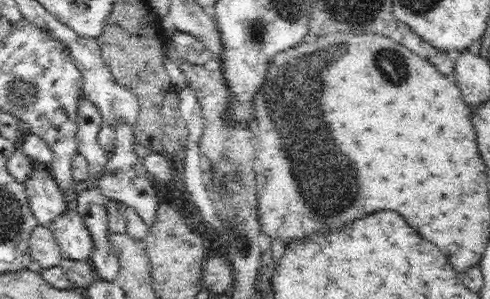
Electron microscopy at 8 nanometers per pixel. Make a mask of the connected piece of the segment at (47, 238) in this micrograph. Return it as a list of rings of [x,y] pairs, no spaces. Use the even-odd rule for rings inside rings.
[[[36,226],[33,229],[29,241],[29,254],[32,256],[32,261],[38,263],[42,271],[60,266],[63,258],[55,235],[49,227],[44,226]]]

